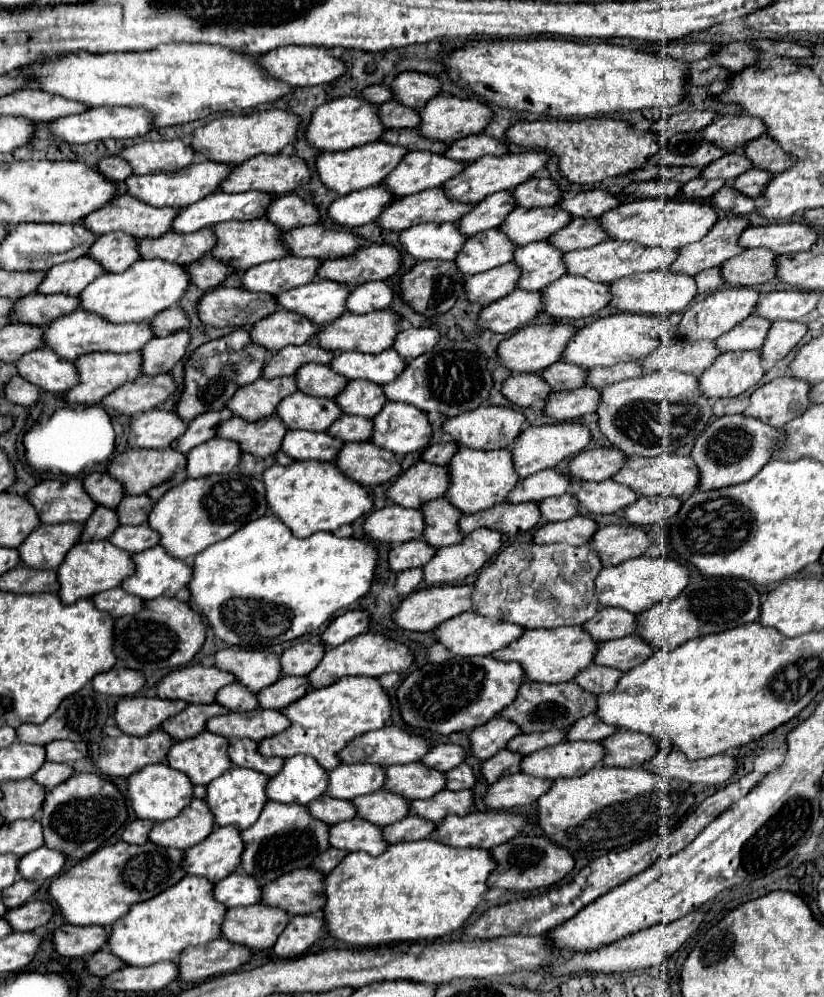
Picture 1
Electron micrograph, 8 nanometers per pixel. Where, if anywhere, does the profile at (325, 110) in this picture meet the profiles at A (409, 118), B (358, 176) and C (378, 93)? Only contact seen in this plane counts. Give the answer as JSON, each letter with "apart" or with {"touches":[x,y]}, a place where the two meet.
{"A":{"touches":[380,118]},"B":{"touches":[352,148]},"C":{"touches":[369,100]}}

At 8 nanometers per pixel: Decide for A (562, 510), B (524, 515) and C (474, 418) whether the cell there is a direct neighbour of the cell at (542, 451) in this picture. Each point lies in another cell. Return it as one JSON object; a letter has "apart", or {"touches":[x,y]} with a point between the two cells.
{"A":"apart","B":"apart","C":{"touches":[516,439]}}

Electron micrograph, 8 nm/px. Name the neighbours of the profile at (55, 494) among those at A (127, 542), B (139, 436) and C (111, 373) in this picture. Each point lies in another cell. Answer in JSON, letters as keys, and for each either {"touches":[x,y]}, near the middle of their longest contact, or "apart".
{"A":"apart","B":"apart","C":"apart"}

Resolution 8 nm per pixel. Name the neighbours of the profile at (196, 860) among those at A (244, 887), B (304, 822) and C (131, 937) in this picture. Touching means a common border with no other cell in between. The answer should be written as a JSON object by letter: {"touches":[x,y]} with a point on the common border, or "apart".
{"A":{"touches":[224,877]},"B":{"touches":[242,851]},"C":{"touches":[201,876]}}

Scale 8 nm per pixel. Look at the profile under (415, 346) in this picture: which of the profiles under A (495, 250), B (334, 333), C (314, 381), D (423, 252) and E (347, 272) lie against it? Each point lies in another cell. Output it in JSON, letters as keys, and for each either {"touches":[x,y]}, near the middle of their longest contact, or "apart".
{"A":"apart","B":{"touches":[395,338]},"C":"apart","D":"apart","E":"apart"}

